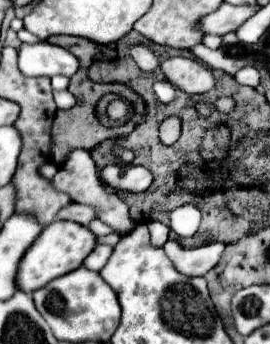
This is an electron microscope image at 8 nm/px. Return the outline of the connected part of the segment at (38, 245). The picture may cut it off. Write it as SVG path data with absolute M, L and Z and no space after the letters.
M64 220L52 222L40 232L40 236L32 242L32 246L20 258L18 272L16 272L16 286L22 292L34 292L38 288L44 288L50 280L64 276L66 272L72 272L74 268L80 268L82 260L90 254L94 244L96 244L96 238L86 226L76 222L64 222Z

